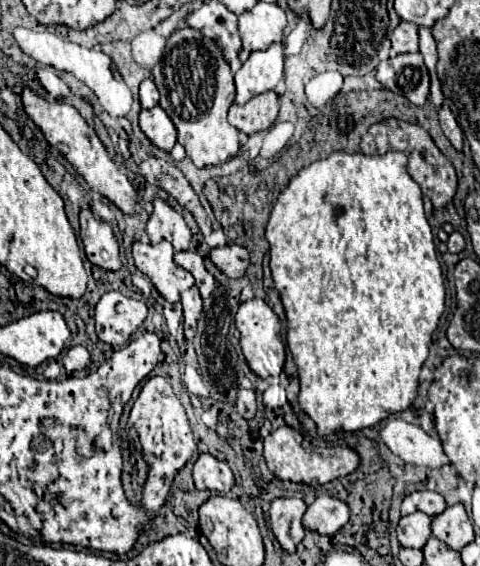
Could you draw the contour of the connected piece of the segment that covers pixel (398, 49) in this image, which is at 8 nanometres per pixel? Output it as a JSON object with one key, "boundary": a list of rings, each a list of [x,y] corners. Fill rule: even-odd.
{"boundary":[[[401,21],[393,35],[391,35],[391,45],[395,53],[417,53],[419,45],[417,45],[417,25],[409,23],[409,21]]]}

